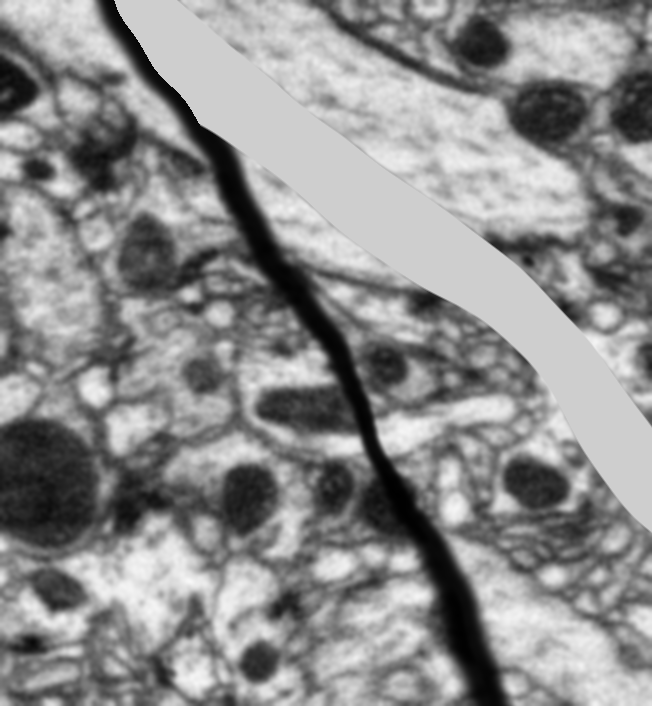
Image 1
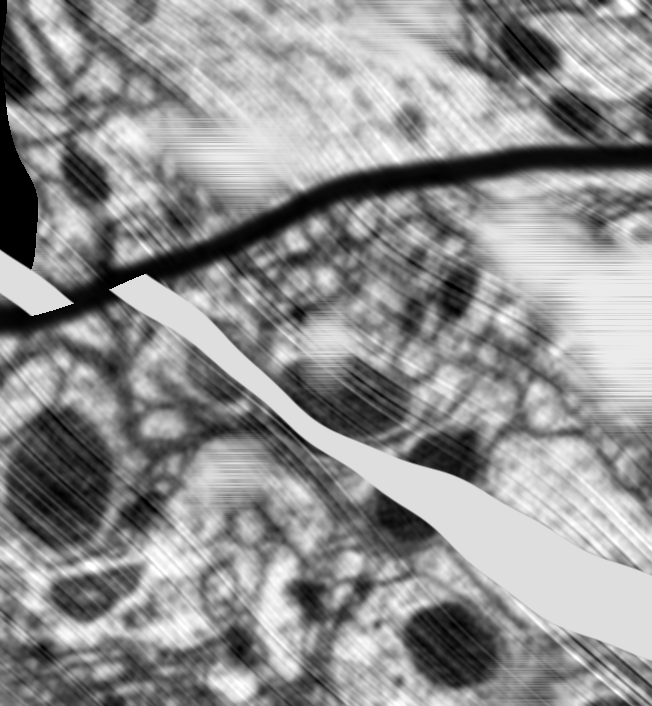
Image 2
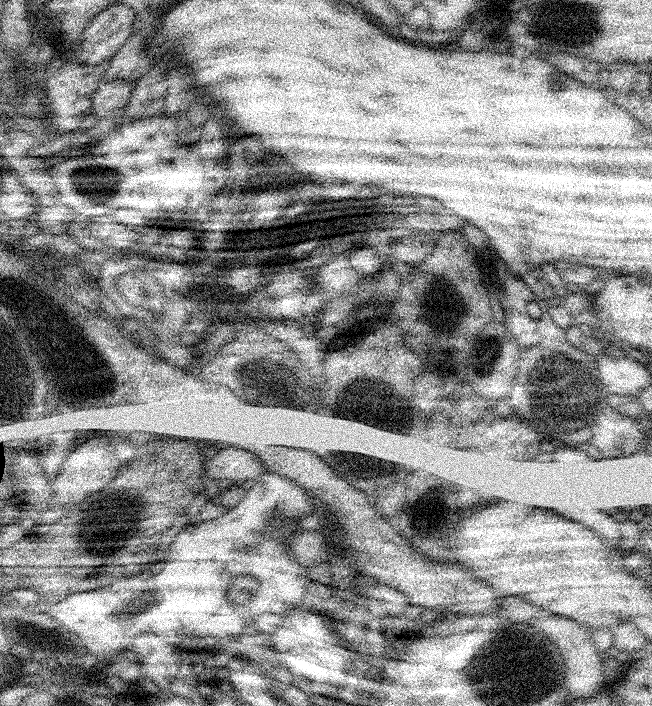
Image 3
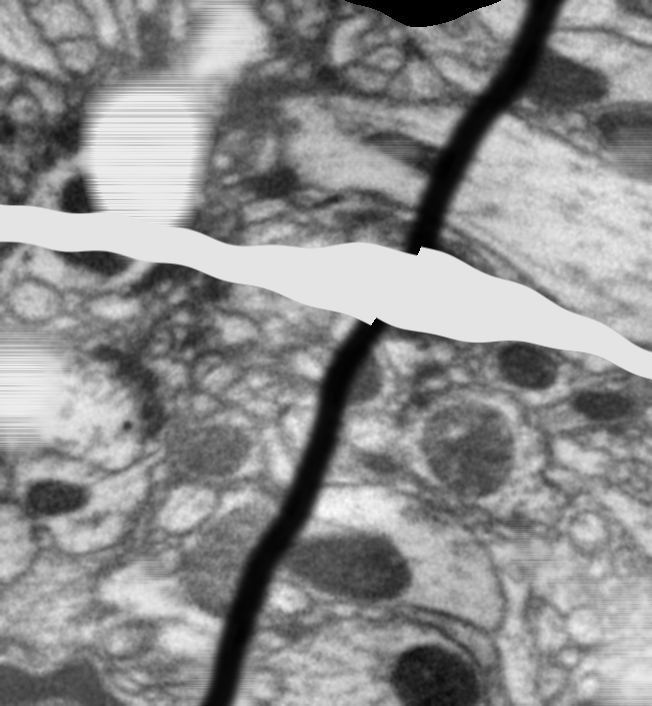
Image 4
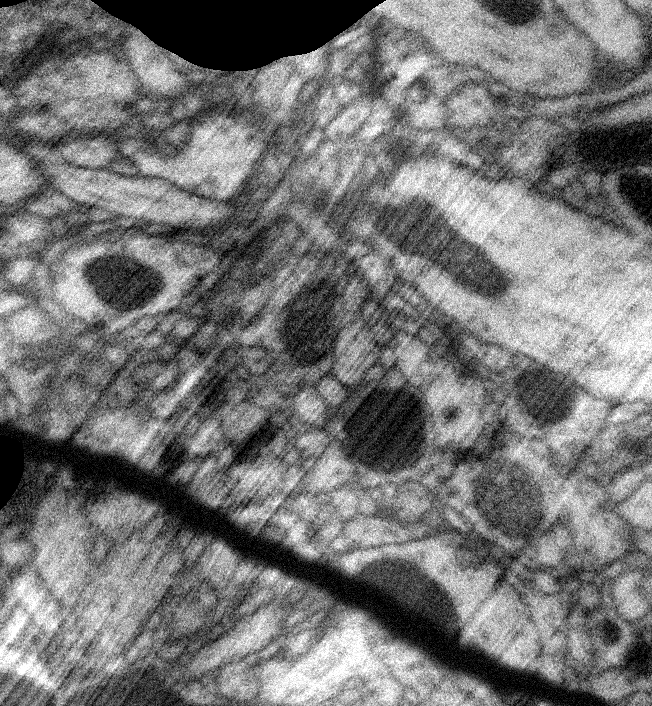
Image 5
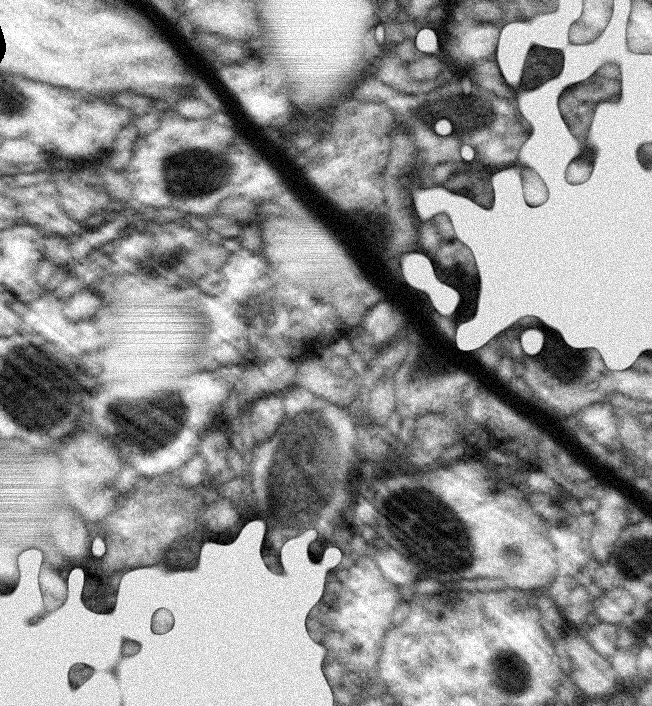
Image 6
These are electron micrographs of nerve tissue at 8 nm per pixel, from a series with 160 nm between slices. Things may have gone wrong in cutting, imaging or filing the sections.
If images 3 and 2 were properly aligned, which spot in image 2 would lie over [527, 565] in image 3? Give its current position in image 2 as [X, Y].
[515, 483]

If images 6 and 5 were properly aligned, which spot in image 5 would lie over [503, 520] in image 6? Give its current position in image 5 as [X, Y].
[479, 592]

